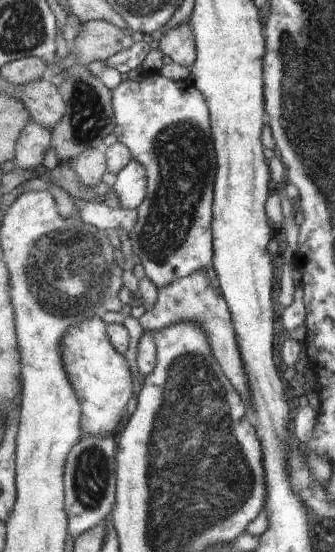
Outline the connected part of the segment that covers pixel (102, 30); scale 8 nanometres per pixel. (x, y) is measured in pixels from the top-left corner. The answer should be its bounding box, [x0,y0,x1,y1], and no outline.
[68,20,135,65]

